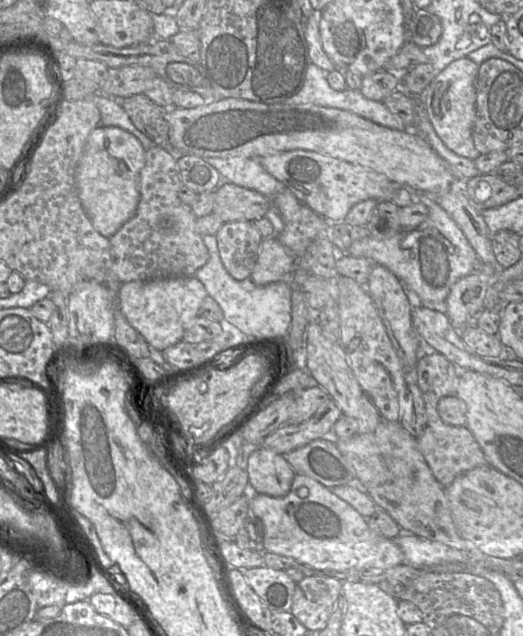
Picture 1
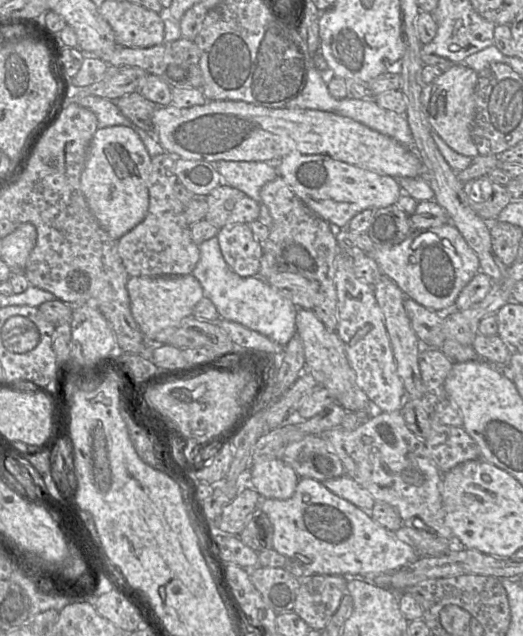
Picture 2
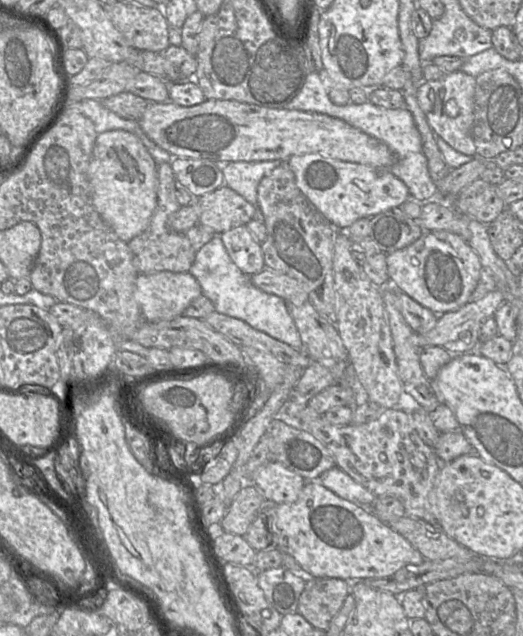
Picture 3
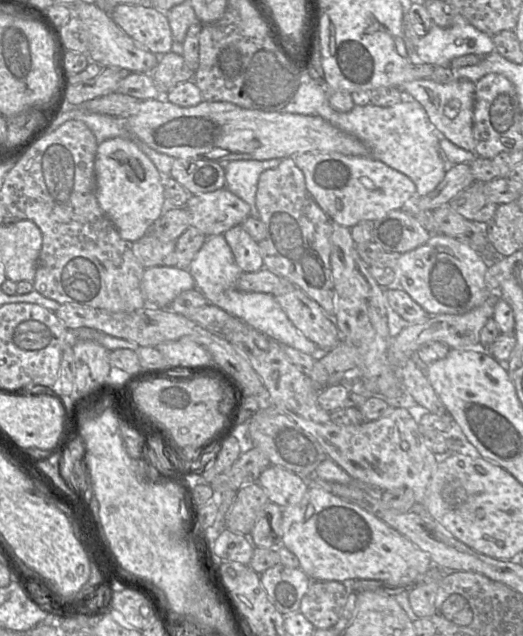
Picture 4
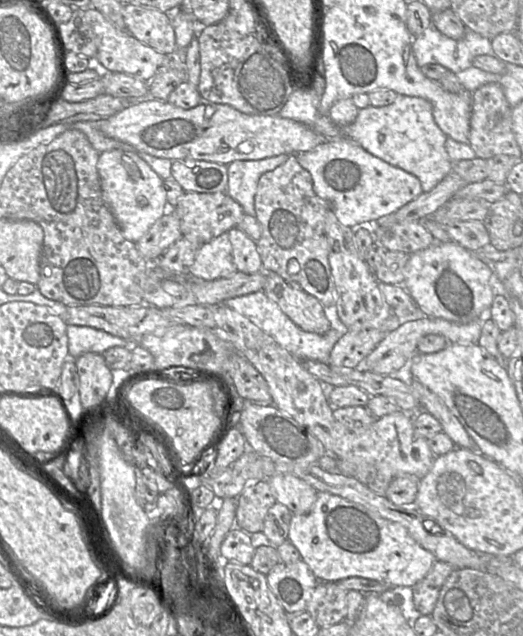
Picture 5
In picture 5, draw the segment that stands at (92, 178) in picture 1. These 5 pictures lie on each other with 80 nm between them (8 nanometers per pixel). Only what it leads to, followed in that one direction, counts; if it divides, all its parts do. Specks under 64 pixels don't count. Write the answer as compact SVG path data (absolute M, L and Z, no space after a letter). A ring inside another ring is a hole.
M120 149L100 153L97 170L104 203L112 212L124 238L136 243L169 209L164 180L137 154Z

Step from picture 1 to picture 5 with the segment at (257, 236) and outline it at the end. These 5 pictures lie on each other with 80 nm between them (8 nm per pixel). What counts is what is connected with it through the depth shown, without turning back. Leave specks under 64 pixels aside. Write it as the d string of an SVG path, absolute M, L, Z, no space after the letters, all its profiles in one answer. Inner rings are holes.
M237 227L231 228L227 233L232 246L233 262L237 270L246 274L262 271L262 261L256 241Z

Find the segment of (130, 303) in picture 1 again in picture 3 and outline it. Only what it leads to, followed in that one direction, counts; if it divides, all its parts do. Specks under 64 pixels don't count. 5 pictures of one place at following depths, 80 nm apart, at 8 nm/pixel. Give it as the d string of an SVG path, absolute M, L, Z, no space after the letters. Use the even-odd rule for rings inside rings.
M189 272L139 274L135 282L135 299L143 319L148 322L181 316L200 295L201 287Z

